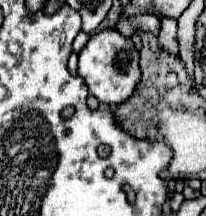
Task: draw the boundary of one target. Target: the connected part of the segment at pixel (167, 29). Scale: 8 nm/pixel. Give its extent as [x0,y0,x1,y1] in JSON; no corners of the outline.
[160,17,178,55]

